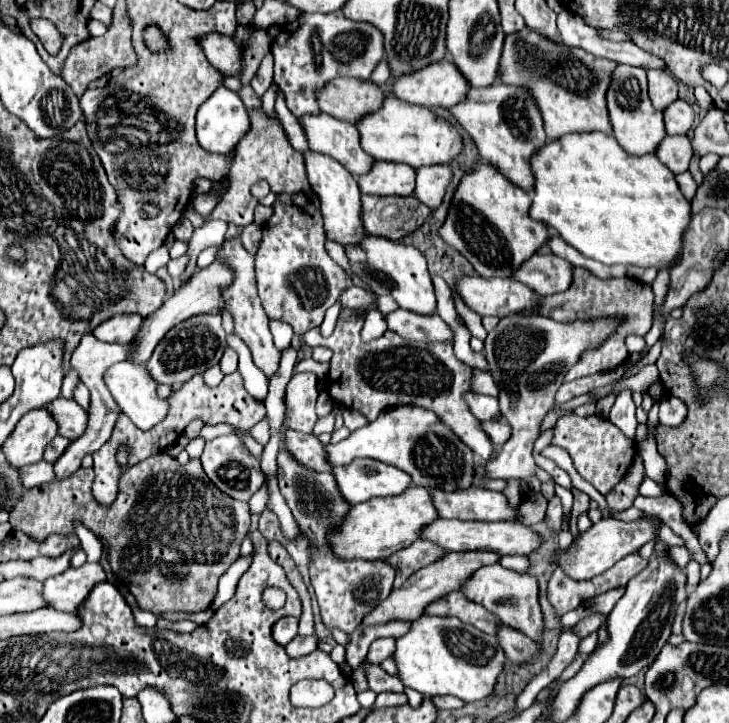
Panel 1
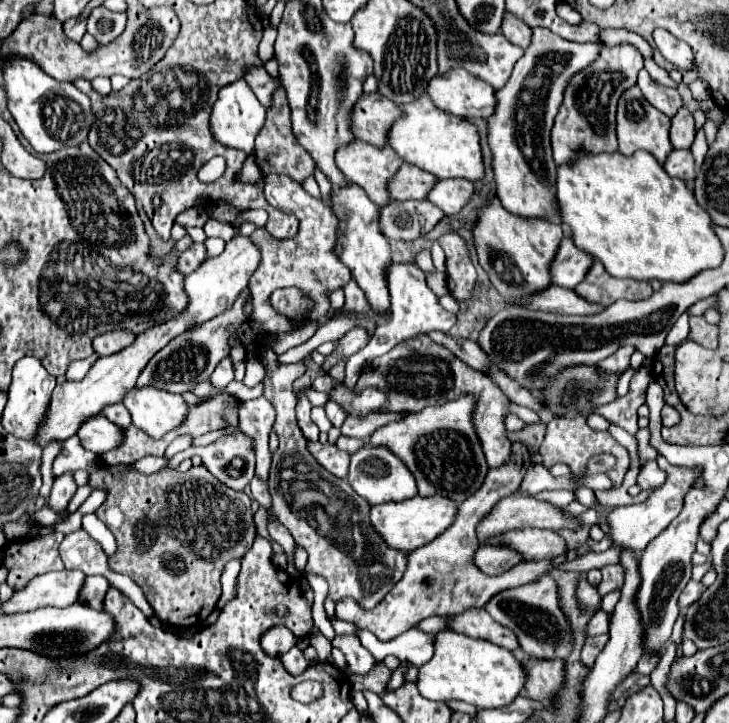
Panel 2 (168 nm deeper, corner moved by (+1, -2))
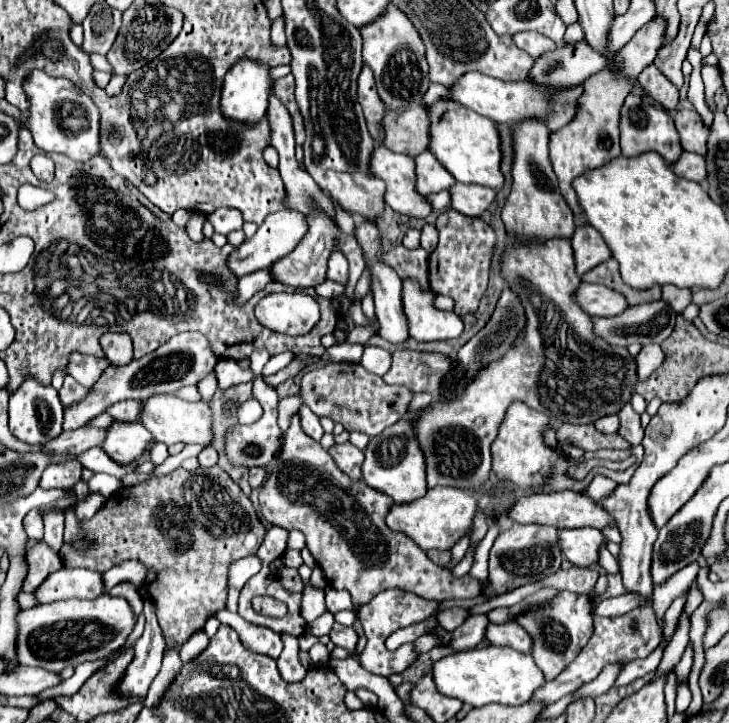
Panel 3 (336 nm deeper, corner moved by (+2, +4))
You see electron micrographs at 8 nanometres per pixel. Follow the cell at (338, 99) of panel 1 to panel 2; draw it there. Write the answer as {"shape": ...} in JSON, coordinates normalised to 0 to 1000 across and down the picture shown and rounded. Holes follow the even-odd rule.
{"shape":[[[521,127],[497,130],[483,155],[483,183],[491,194],[527,205],[535,172],[540,172],[546,160],[551,160],[551,152],[538,138],[529,138]]]}

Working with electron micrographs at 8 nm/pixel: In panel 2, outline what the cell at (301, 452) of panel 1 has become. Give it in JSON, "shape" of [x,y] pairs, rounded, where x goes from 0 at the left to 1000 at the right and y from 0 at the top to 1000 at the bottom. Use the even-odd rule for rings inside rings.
{"shape":[[[422,611],[422,622],[431,628],[431,633],[458,658],[475,661],[477,645],[480,645],[480,628],[464,622],[458,614],[439,614],[439,611]]]}

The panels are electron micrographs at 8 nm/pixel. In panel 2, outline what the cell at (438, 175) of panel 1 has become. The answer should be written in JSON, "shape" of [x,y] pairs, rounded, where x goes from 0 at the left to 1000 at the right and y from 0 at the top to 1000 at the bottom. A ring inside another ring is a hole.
{"shape":[[[615,246],[615,249],[604,249],[587,266],[587,277],[595,279],[601,288],[606,288],[612,299],[623,299],[645,279],[645,271],[650,268],[650,263],[653,257],[642,249]]]}

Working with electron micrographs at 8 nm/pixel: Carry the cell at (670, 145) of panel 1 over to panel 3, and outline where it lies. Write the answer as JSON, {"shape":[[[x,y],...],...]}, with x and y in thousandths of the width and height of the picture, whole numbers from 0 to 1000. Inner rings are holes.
{"shape":[[[934,210],[934,219],[929,224],[923,224],[920,232],[934,246],[942,246],[942,249],[951,249],[959,254],[967,252],[967,219],[962,213]]]}

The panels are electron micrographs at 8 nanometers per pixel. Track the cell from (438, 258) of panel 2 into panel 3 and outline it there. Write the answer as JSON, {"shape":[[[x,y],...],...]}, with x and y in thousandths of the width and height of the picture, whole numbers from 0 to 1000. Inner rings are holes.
{"shape":[[[514,202],[506,219],[506,241],[531,254],[528,282],[542,293],[569,302],[591,296],[588,279],[567,263],[567,219],[536,210],[528,202]]]}

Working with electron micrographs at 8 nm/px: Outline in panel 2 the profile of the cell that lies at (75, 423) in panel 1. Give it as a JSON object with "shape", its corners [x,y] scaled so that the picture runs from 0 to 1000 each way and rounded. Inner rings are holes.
{"shape":[[[129,575],[118,586],[112,586],[107,603],[118,622],[143,628],[151,625],[151,620],[162,620],[162,614],[167,614],[167,598],[170,592],[154,586],[148,578]]]}

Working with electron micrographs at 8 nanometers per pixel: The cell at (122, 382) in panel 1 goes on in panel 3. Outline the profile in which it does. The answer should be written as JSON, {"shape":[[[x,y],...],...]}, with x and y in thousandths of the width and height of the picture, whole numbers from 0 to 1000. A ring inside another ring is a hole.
{"shape":[[[215,545],[193,556],[193,586],[210,600],[215,611],[226,614],[289,614],[292,609],[292,578],[284,556],[257,556],[240,545]]]}

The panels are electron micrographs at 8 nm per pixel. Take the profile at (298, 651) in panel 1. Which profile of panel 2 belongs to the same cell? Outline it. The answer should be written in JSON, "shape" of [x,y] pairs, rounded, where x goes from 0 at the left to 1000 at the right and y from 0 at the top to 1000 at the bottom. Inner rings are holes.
{"shape":[[[409,893],[398,896],[384,913],[387,913],[387,918],[392,921],[392,927],[395,927],[398,932],[414,932],[414,929],[422,924],[422,916],[417,913],[414,899],[412,899]]]}

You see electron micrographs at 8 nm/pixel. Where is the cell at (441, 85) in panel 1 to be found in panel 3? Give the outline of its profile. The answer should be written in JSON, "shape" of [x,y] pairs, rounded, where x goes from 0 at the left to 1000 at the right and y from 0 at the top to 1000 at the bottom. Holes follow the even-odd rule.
{"shape":[[[641,100],[632,108],[624,111],[621,119],[616,119],[619,127],[619,138],[635,144],[638,149],[676,166],[684,172],[706,172],[717,163],[742,163],[750,166],[753,180],[767,180],[770,174],[775,174],[775,169],[781,169],[789,158],[789,147],[791,147],[791,136],[797,133],[797,119],[786,122],[786,124],[767,124],[767,127],[756,127],[748,122],[737,122],[737,119],[726,119],[723,113],[687,113],[682,108],[671,108],[660,100]]]}

